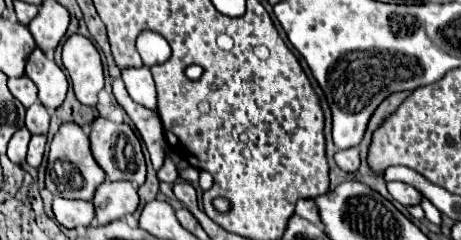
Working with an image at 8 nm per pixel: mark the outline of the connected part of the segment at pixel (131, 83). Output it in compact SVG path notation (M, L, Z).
M140 67L140 69L126 69L122 71L122 81L126 83L126 89L130 93L130 97L144 105L146 109L158 113L158 97L156 97L156 87L154 87L154 79L148 67Z

